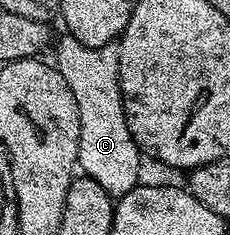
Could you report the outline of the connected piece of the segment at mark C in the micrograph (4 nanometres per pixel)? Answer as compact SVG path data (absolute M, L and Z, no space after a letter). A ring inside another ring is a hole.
M60 34L61 37L54 44L54 66L61 73L63 80L69 85L73 97L77 101L79 110L79 161L78 170L97 181L105 193L112 197L118 197L129 193L134 187L140 186L139 159L141 152L139 146L133 141L129 133L129 125L123 108L123 94L121 93L121 81L119 80L119 48L115 43L107 43L103 47L80 47L72 35Z

